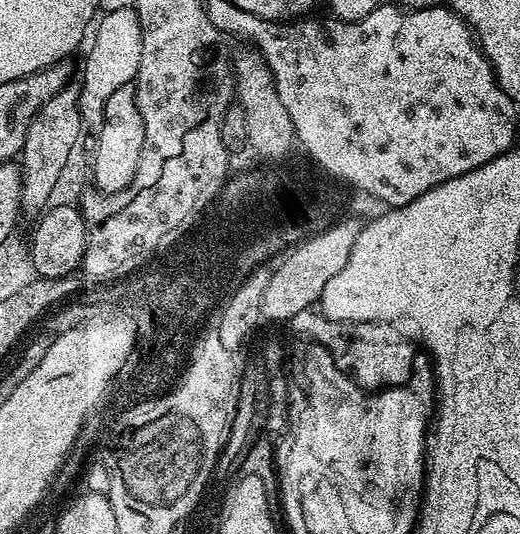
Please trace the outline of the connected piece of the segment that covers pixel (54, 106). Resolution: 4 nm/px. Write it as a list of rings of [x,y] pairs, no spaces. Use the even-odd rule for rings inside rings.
[[[71,83],[66,88],[56,91],[40,111],[36,111],[36,119],[28,127],[28,135],[24,139],[24,147],[20,154],[22,170],[22,208],[28,214],[41,214],[49,206],[49,195],[60,176],[60,171],[67,162],[71,148],[80,140],[82,120],[80,119],[79,86]]]

